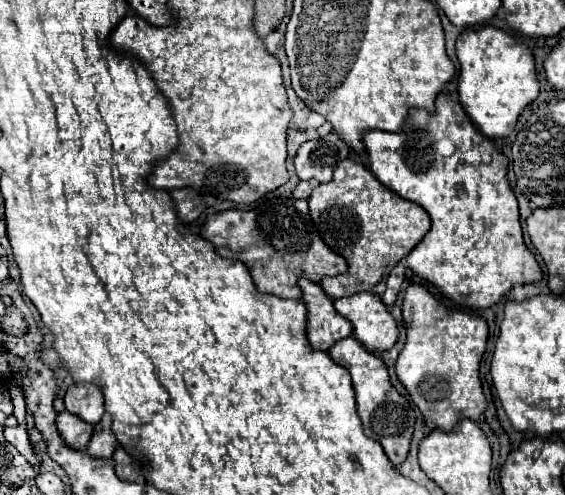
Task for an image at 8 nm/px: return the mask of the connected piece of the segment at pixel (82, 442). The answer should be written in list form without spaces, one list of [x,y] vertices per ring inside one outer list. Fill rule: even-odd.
[[[67,410],[59,412],[59,416],[57,416],[57,428],[59,428],[63,440],[71,448],[75,448],[75,450],[85,450],[87,442],[91,440],[91,434],[93,434],[93,424],[81,420],[75,414],[69,414]]]

